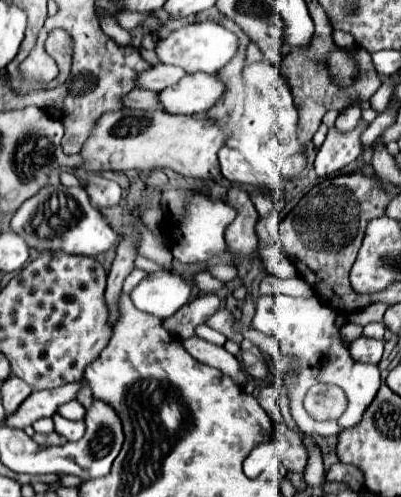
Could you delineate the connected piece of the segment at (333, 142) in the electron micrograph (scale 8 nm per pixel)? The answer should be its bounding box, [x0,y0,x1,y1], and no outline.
[315,118,367,176]

